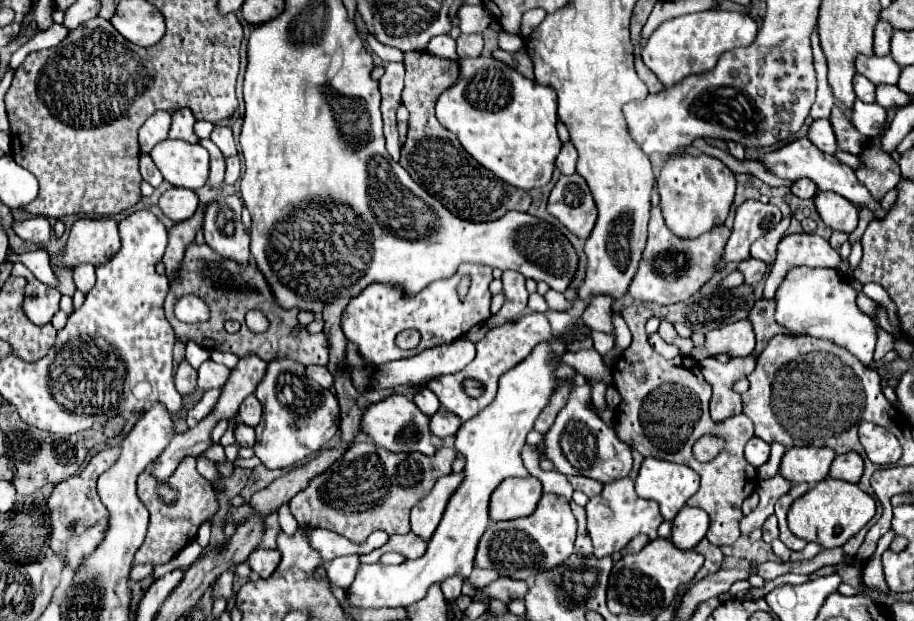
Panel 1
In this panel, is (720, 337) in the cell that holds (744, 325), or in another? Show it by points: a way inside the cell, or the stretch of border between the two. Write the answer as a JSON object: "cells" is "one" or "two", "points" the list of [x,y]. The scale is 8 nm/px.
{"cells":"one","points":[[732,329]]}

